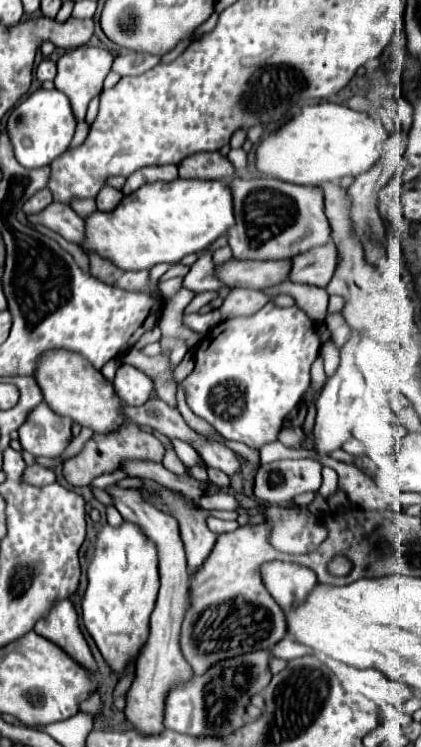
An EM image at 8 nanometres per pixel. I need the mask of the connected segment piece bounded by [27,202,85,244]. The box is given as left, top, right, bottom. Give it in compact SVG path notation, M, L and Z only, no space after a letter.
M51 202L43 212L27 216L27 218L31 224L43 224L43 226L51 228L53 232L61 234L69 242L75 242L75 244L85 242L85 222L67 204Z

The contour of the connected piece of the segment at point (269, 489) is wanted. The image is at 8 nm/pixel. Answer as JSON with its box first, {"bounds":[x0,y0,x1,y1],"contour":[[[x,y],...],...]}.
{"bounds":[255,458,321,504],"contour":[[[313,458],[261,464],[255,476],[255,496],[269,504],[289,504],[295,494],[321,488],[321,464]]]}

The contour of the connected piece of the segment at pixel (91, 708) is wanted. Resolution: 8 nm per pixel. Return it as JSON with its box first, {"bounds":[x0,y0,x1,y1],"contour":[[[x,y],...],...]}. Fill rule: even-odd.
{"bounds":[81,692,101,716],"contour":[[[95,692],[87,702],[83,702],[81,704],[81,710],[83,712],[89,712],[89,714],[93,714],[93,716],[97,716],[99,712],[101,712],[101,700],[99,700],[99,692]]]}

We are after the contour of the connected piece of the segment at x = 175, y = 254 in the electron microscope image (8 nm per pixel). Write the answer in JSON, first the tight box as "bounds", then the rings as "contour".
{"bounds":[83,178,235,270],"contour":[[[177,178],[175,182],[153,182],[153,184],[143,184],[137,192],[125,196],[123,202],[121,202],[115,210],[111,210],[111,212],[99,212],[99,210],[97,210],[97,212],[91,214],[85,222],[87,222],[87,242],[85,242],[87,246],[83,246],[85,252],[91,248],[91,250],[95,250],[99,256],[103,256],[103,258],[111,260],[113,264],[117,264],[121,270],[149,270],[149,268],[153,268],[155,264],[163,264],[163,262],[173,264],[173,262],[179,262],[179,260],[181,260],[183,256],[187,256],[187,254],[203,252],[211,242],[215,242],[219,236],[223,236],[223,234],[235,224],[235,218],[233,218],[231,188],[229,188],[229,184],[227,184],[225,180],[183,180],[183,178]]]}

